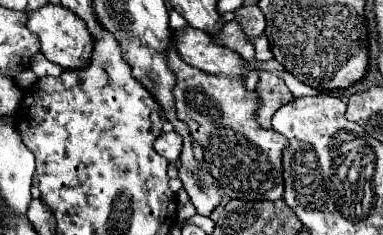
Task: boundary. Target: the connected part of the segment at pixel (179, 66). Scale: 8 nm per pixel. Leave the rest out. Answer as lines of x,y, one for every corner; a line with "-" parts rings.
173,34
167,48
167,64
177,78
177,84
173,86
177,118
189,126
193,142
199,142
203,146
207,170
219,182
221,192
229,198
239,200
273,202
283,198
281,152
287,142
279,132
265,130
257,124
257,94
247,92
241,80
205,74
203,70
183,62
177,52

